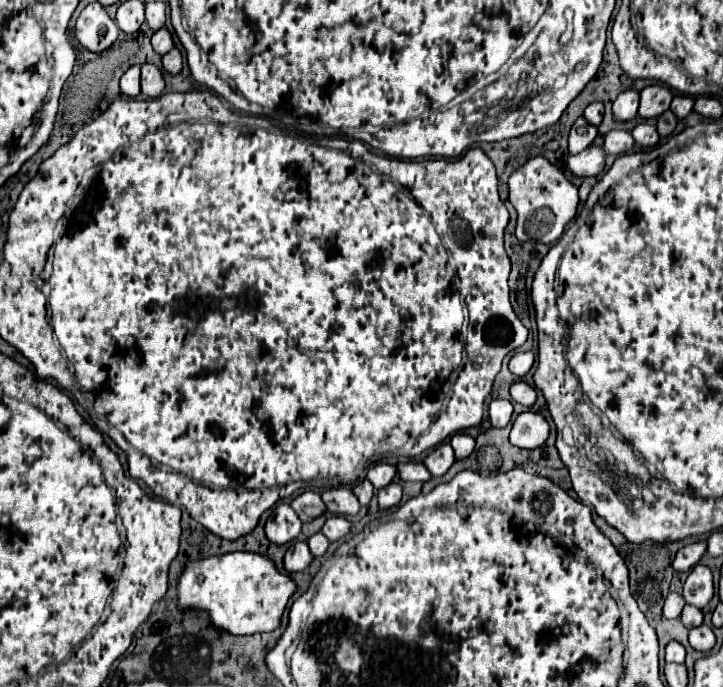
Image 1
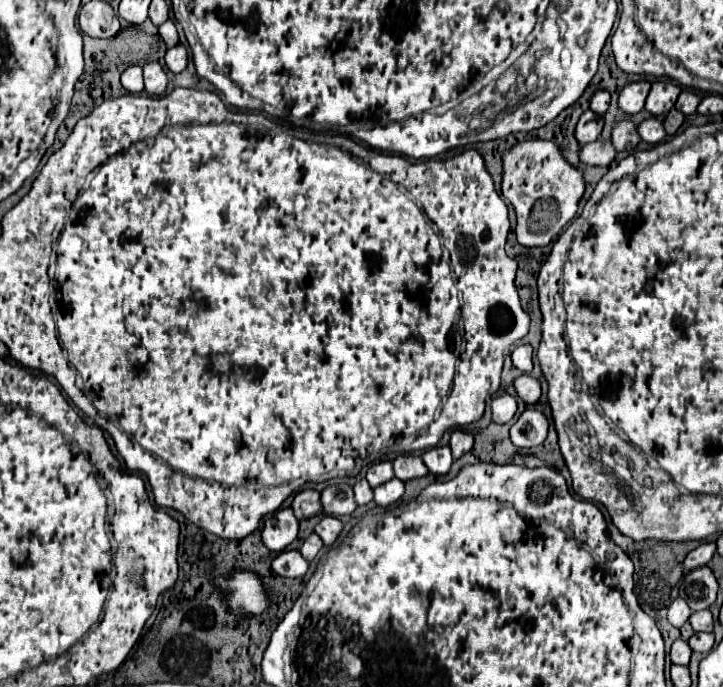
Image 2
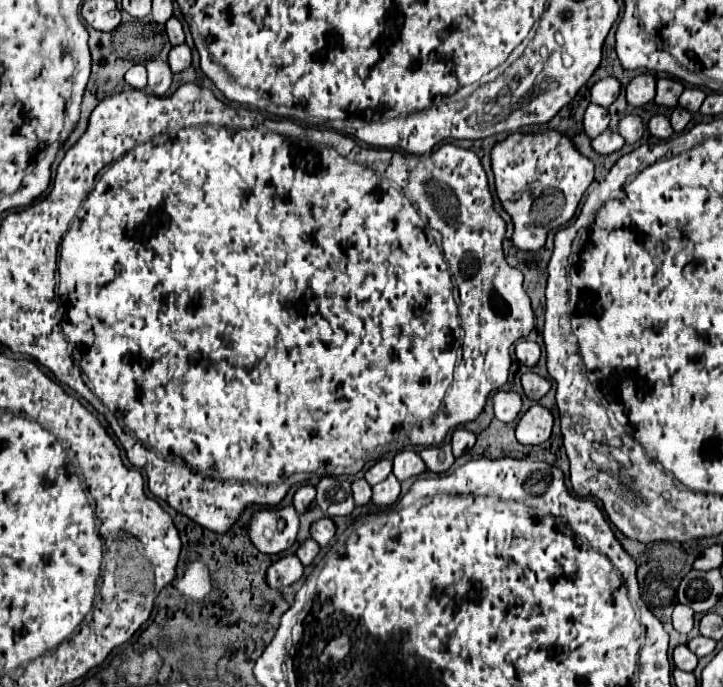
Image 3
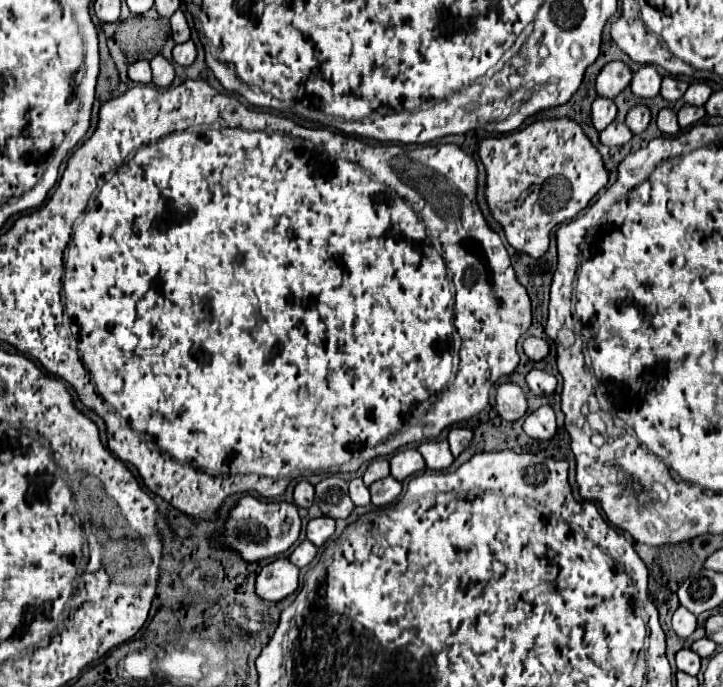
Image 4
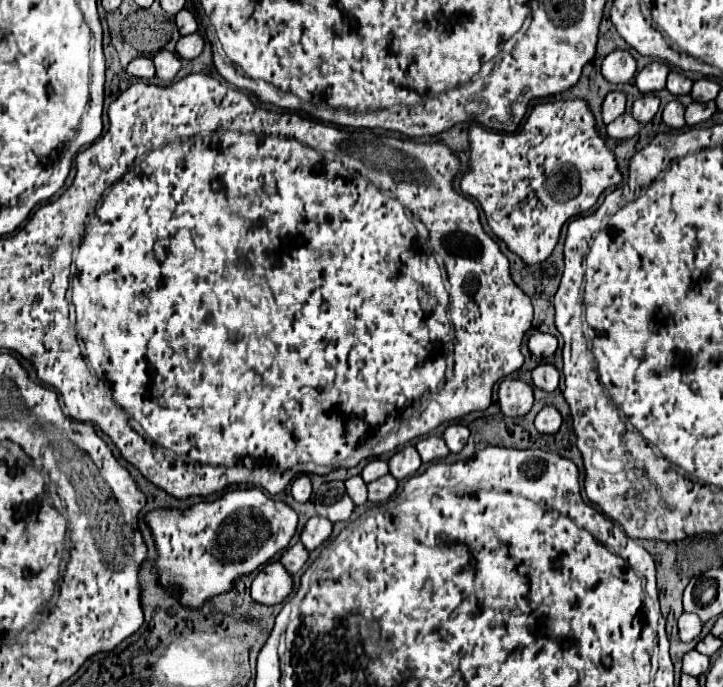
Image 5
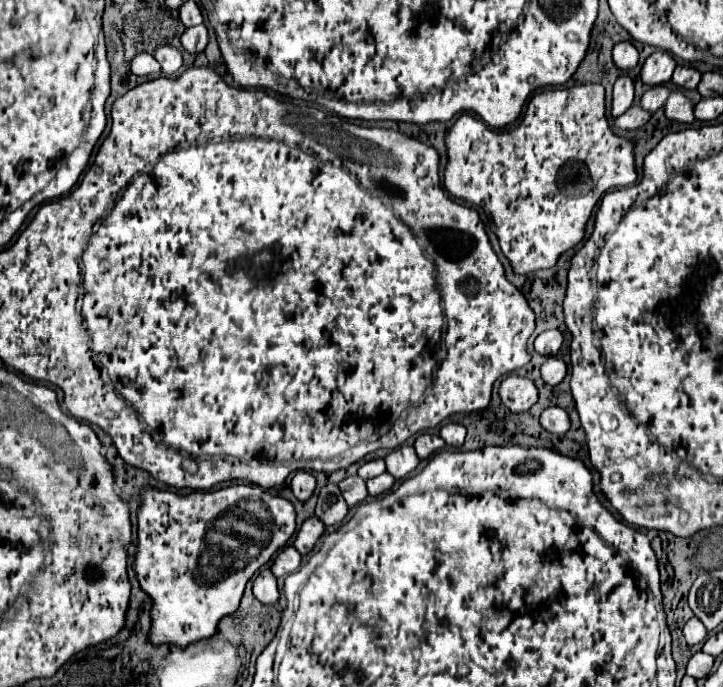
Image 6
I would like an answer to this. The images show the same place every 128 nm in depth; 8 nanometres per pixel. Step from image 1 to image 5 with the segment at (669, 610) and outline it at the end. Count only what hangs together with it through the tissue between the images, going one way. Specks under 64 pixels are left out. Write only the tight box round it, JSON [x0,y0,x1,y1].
[678,612,702,642]

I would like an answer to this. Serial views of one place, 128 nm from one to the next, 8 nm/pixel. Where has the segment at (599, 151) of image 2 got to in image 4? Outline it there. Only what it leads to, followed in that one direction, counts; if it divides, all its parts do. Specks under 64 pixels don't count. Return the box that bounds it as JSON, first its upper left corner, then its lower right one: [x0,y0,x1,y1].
[600,122,632,146]

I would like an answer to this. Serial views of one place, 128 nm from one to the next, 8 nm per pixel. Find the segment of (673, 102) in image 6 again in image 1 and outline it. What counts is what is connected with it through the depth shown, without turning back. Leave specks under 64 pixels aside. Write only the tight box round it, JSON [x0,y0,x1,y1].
[632,122,660,148]

